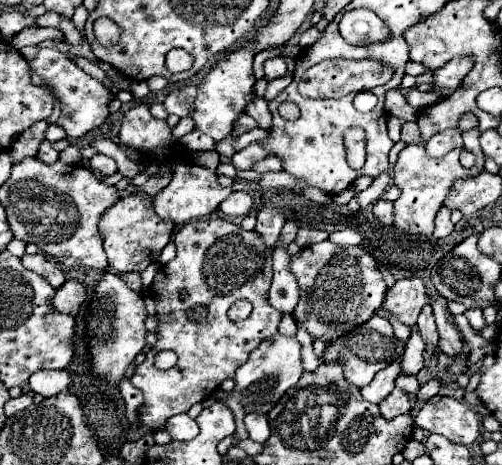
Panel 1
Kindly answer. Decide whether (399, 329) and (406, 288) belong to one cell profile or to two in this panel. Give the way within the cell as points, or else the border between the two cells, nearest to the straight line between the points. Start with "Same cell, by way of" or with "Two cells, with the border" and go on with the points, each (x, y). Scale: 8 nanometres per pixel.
Two cells, with the border (382, 307), (393, 312), (402, 324), (410, 327)

